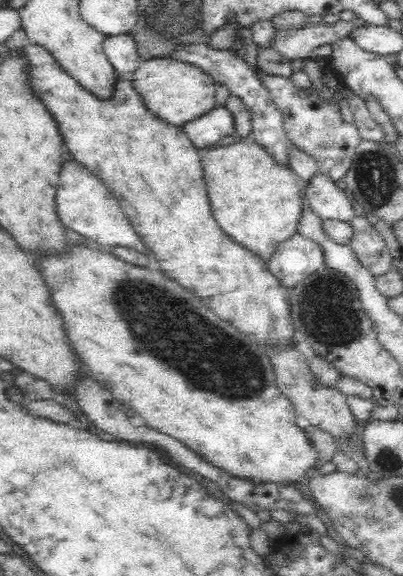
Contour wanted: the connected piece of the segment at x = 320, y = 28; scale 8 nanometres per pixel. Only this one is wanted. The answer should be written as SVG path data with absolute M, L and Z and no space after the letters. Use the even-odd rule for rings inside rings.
M355 17L351 21L338 20L333 24L326 24L321 21L320 23L305 25L299 29L278 30L274 48L290 61L297 58L307 59L317 47L349 38L349 33L353 29L359 29L366 24L367 21Z

